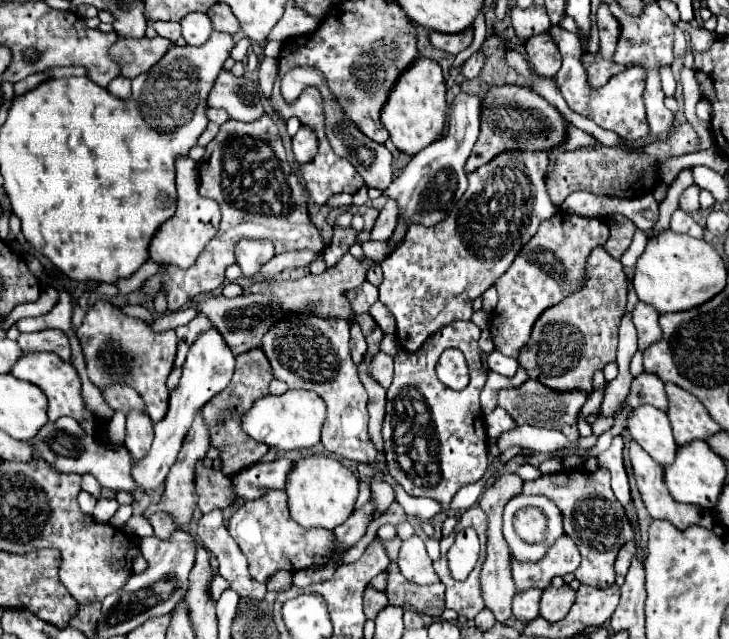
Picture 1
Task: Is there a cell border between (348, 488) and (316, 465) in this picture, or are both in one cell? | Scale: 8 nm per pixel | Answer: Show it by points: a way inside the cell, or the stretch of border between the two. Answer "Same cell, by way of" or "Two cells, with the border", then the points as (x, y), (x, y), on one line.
Same cell, by way of (329, 484)

